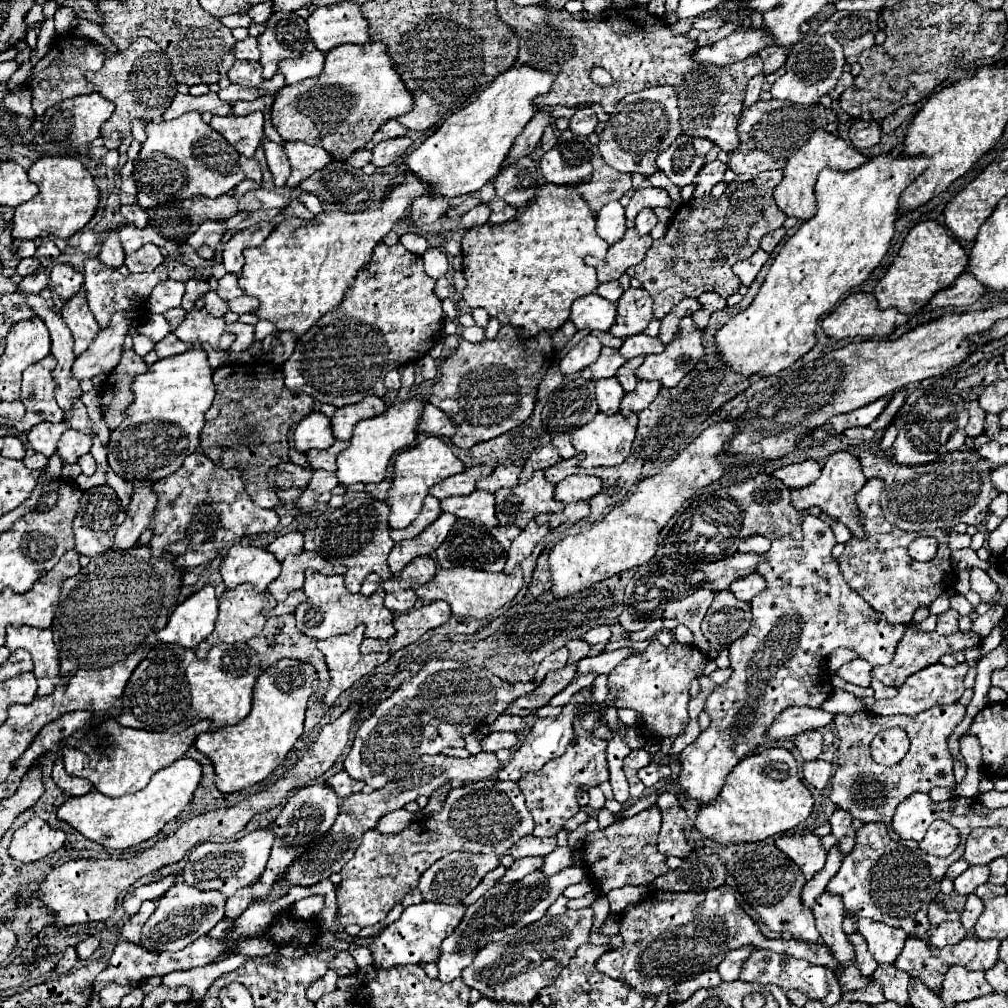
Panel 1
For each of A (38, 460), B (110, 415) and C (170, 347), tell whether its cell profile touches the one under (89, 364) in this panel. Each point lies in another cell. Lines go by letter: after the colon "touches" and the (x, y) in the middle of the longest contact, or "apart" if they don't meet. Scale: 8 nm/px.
A: apart
B: touches (119, 361)
C: apart

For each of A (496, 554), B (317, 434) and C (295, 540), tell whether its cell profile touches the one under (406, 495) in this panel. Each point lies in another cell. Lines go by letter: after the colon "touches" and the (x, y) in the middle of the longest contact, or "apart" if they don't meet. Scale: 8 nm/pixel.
A: apart
B: apart
C: apart

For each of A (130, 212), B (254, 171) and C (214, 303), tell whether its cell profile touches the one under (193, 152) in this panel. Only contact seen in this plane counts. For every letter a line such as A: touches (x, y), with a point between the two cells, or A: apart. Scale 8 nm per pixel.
A: touches (141, 207)
B: touches (241, 167)
C: apart

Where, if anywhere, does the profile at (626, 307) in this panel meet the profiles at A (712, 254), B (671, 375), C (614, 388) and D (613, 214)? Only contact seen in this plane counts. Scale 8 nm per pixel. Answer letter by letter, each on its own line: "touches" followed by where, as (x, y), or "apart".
A: touches (651, 300)
B: apart
C: apart
D: apart

